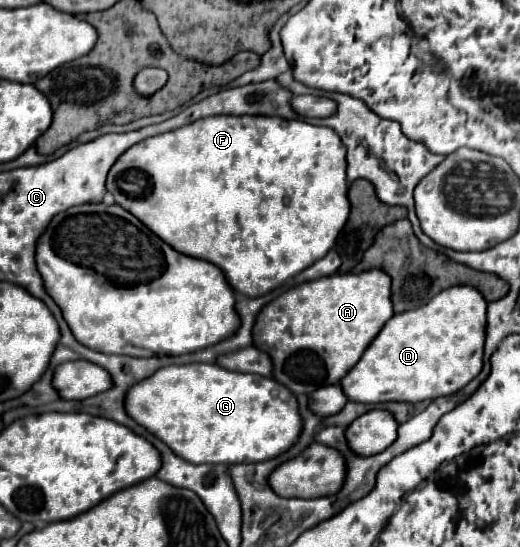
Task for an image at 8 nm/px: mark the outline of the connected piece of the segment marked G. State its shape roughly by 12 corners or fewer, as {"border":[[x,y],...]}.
{"border":[[216,363],[126,391],[190,463],[256,463],[296,443],[296,397]]}

